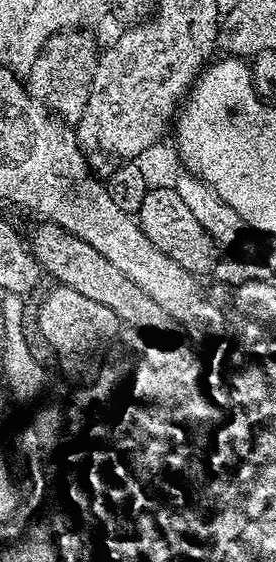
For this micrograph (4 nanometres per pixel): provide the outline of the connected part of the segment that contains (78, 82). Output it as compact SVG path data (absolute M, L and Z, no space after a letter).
M89 32L52 34L27 71L30 98L40 102L60 121L76 124L83 116L83 108L87 108L87 96L91 96L91 80L95 80L98 57L99 45Z

